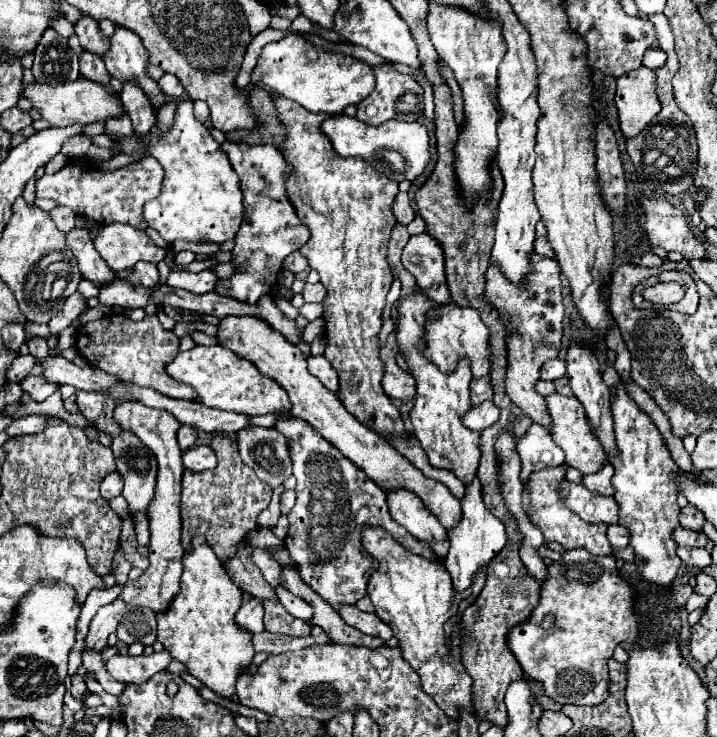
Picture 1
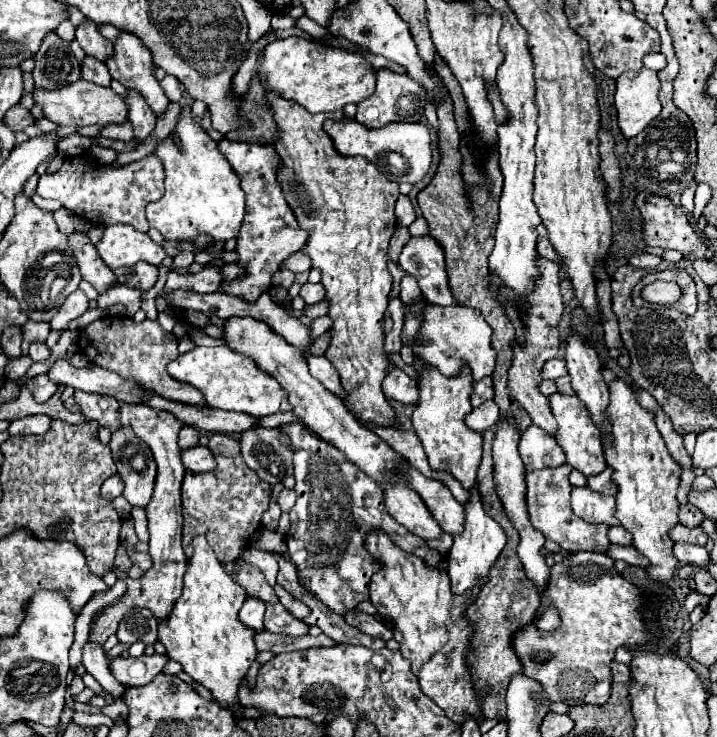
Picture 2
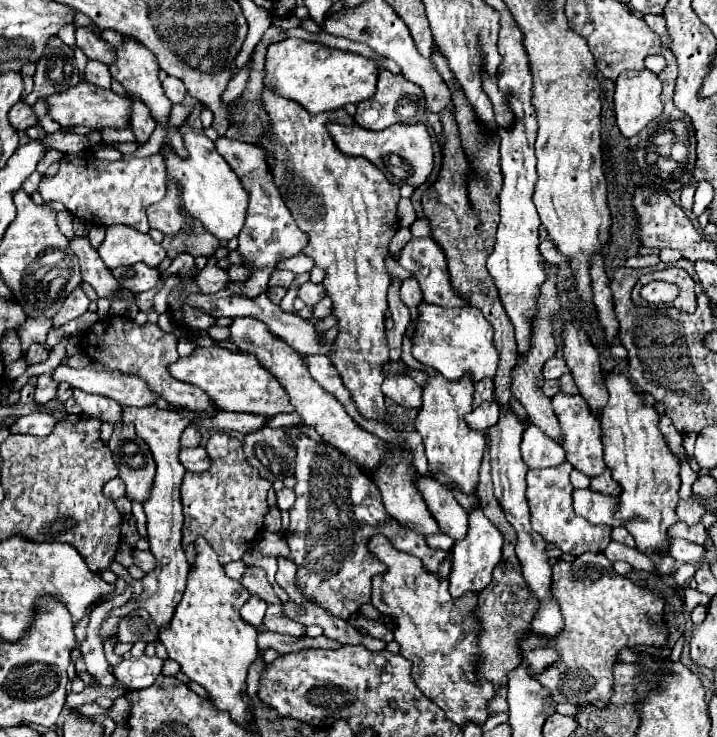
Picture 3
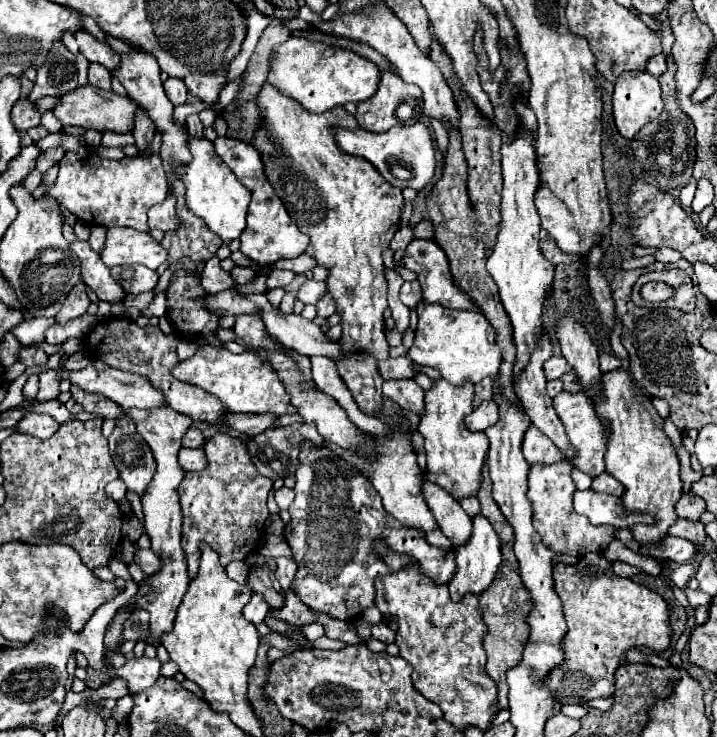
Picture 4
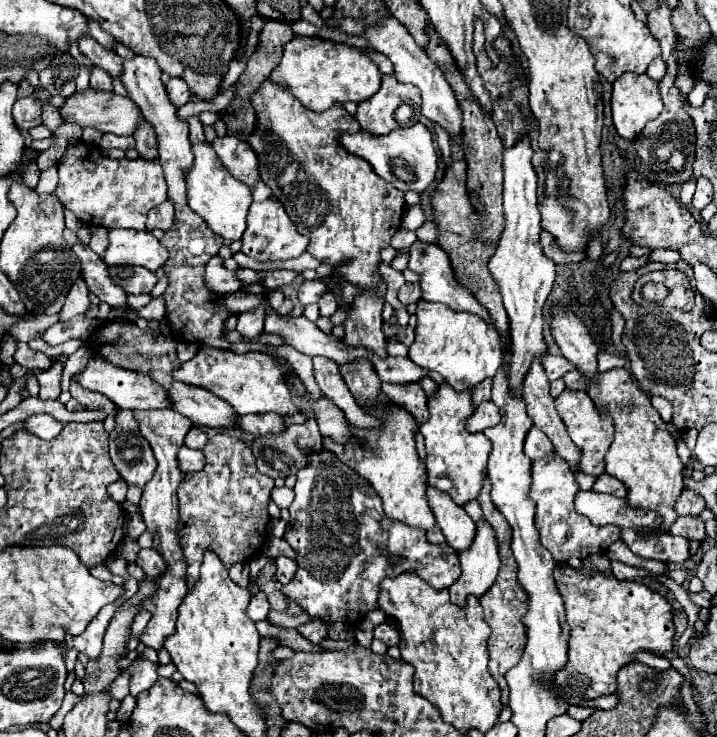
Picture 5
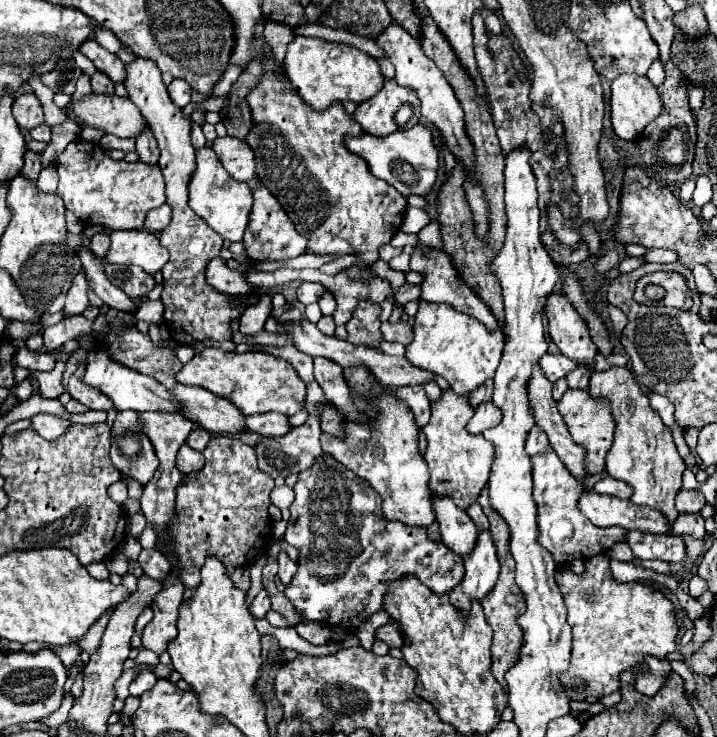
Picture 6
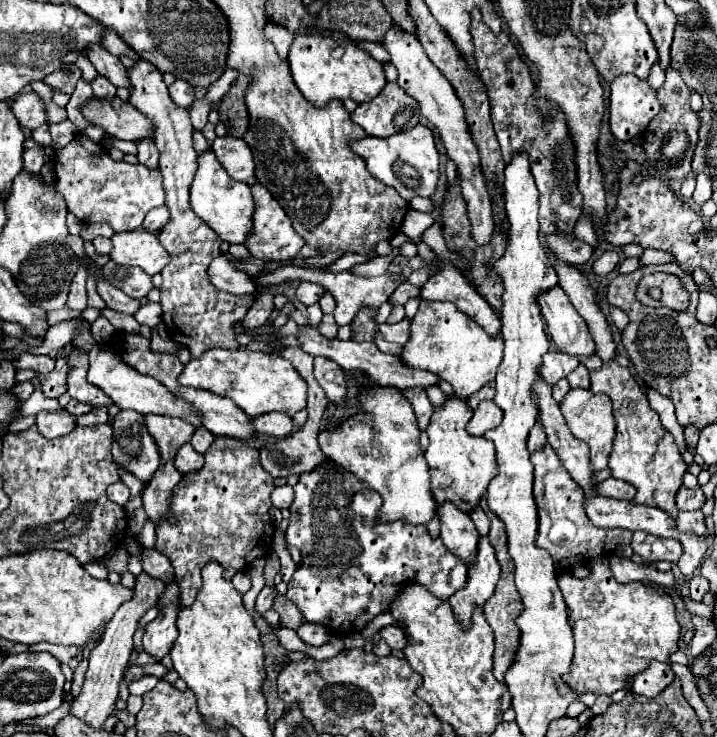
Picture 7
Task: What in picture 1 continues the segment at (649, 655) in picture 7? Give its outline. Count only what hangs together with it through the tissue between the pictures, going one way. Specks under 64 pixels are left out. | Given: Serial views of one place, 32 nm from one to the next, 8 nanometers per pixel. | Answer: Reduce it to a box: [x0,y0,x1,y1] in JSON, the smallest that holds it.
[508,548,638,704]

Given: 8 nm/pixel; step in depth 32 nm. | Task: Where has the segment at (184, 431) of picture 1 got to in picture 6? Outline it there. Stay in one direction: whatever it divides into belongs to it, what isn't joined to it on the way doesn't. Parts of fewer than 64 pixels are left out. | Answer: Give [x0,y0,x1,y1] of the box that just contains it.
[186,426,210,452]

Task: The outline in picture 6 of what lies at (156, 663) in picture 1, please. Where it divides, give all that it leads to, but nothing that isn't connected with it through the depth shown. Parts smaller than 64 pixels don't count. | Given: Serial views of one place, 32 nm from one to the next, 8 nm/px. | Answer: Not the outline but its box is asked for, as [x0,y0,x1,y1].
[130,664,158,696]

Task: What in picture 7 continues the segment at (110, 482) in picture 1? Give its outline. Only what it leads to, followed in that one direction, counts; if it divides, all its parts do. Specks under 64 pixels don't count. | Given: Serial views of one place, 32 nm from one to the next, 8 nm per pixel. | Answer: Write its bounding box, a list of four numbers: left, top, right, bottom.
[108,480,130,506]

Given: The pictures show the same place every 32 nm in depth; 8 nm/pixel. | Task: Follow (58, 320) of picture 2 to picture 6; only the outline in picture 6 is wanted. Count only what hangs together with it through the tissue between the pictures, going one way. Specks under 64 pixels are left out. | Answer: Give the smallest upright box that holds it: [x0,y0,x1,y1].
[64,270,88,320]

